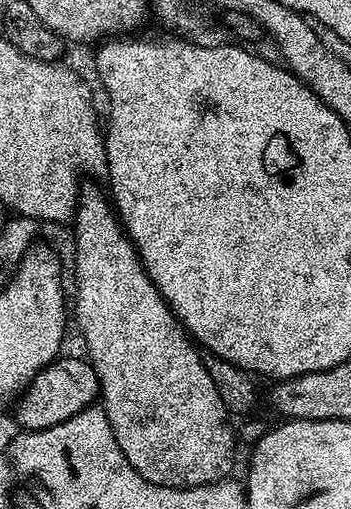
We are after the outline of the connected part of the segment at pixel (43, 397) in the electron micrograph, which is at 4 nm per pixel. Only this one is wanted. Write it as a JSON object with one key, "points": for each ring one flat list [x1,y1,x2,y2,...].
{"points":[[59,356,42,368,21,394,17,405,18,421,23,430,56,427,72,419,72,415,91,408,99,400,98,376,89,360,66,356]]}

